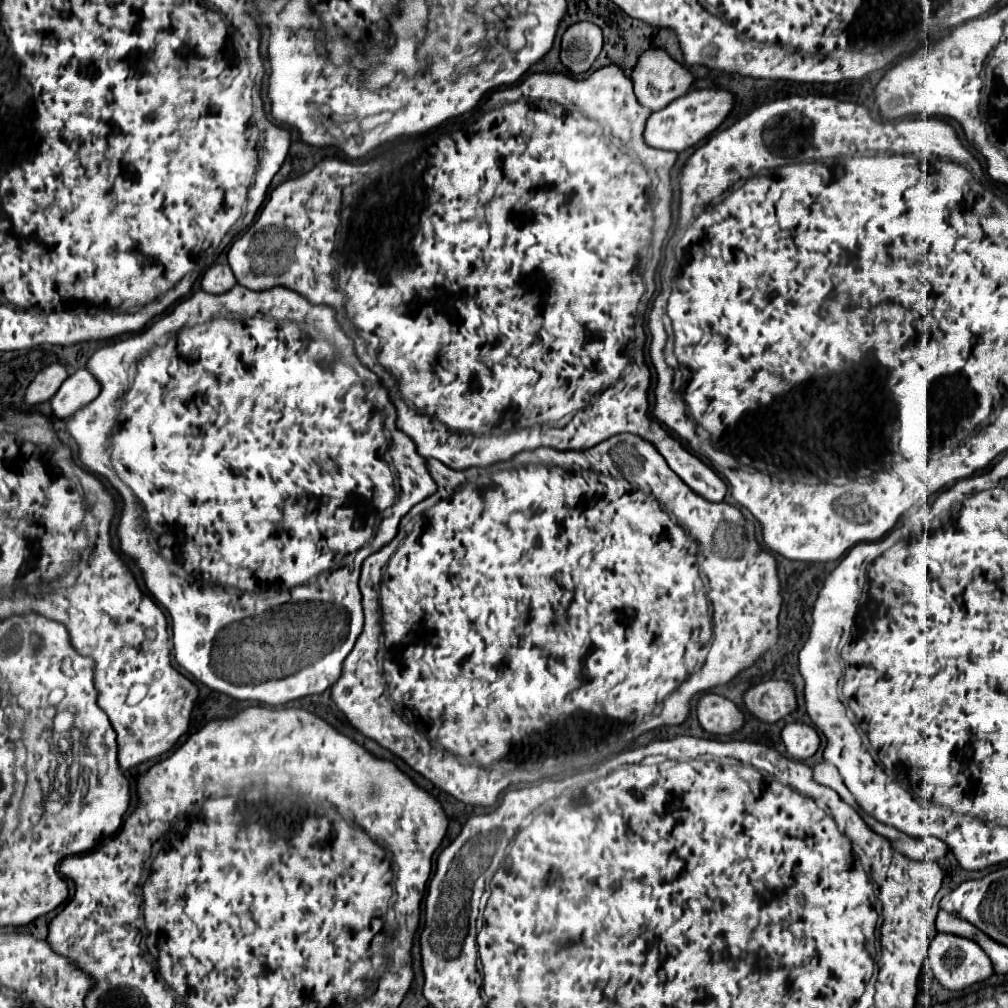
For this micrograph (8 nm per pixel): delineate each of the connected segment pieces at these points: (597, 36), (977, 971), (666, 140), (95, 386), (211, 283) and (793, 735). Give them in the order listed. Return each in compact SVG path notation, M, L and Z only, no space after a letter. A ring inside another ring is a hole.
M590 21L574 23L562 35L560 61L574 75L588 71L600 51L602 51L602 29Z
M938 933L934 941L928 947L928 969L932 977L948 991L962 991L974 983L980 983L988 977L992 977L994 969L988 961L988 955L976 945L976 941L968 941L964 937Z
M696 89L686 93L684 97L678 97L668 107L656 111L650 115L644 131L644 139L650 147L656 149L668 149L668 151L686 151L688 147L694 147L704 137L708 137L712 131L716 131L722 121L730 115L730 111L736 105L736 97L726 89Z
M78 369L64 381L58 393L50 399L54 415L60 419L70 417L72 411L76 413L76 409L88 405L88 401L92 401L96 393L100 393L100 383L96 381L96 377L92 377L88 369Z
M214 265L202 277L202 289L206 293L224 293L236 285L236 277L228 265Z
M788 723L782 729L782 741L792 759L804 761L812 757L820 747L820 737L814 727L806 723Z

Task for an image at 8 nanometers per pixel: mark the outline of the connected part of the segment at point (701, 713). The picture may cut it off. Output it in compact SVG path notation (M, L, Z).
M706 693L698 701L698 721L702 729L714 735L732 735L744 727L742 711L726 697Z

